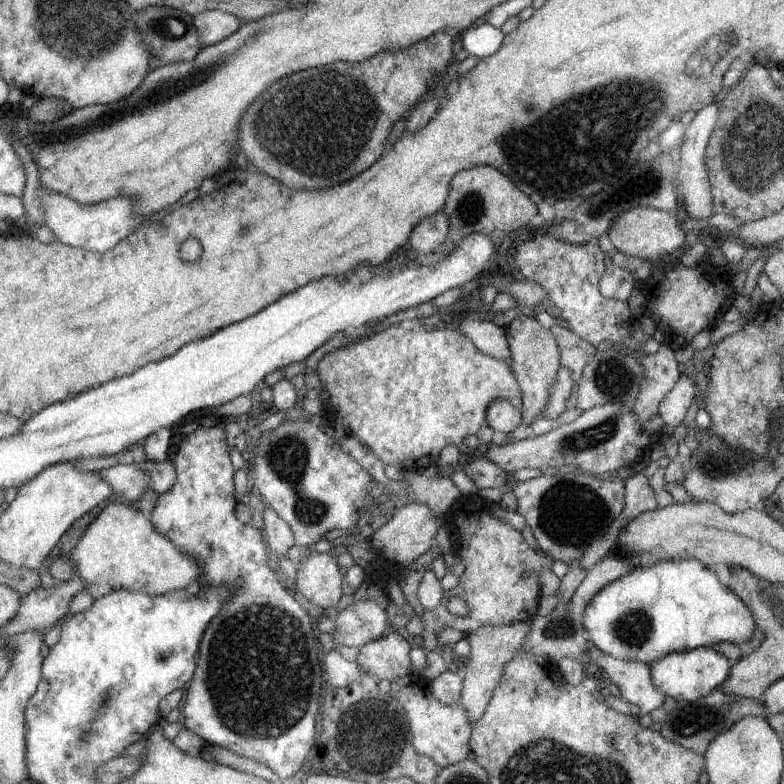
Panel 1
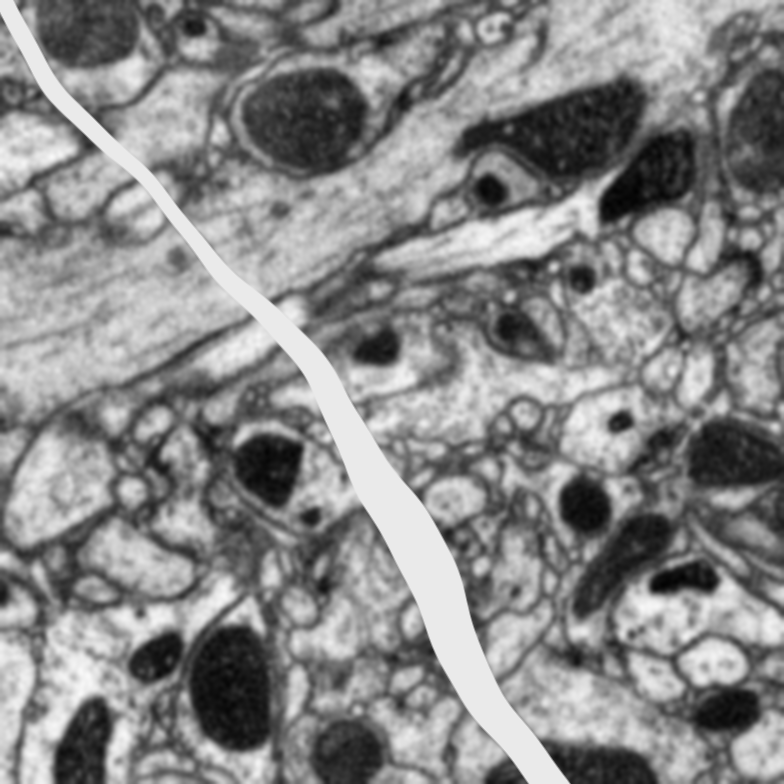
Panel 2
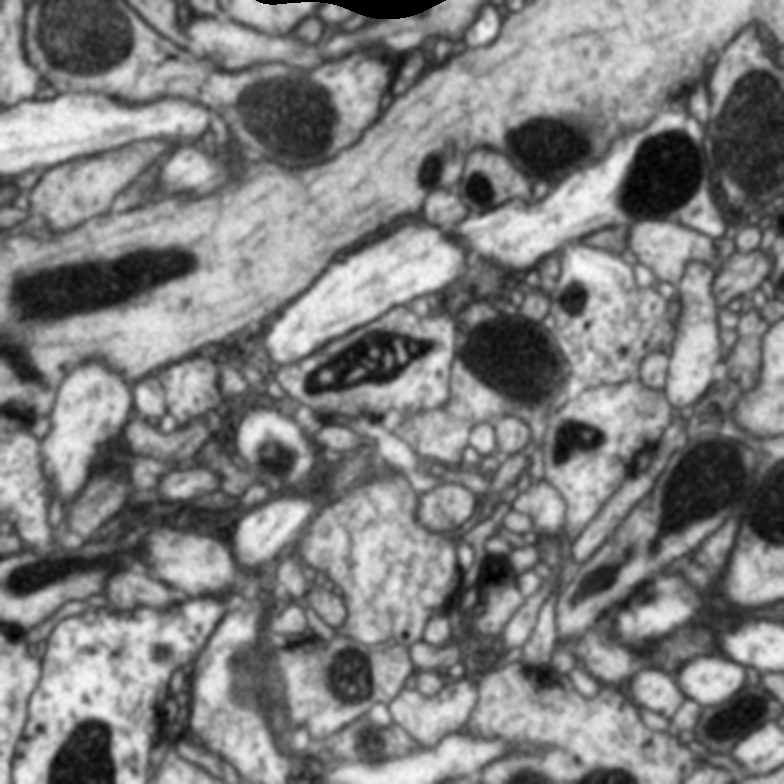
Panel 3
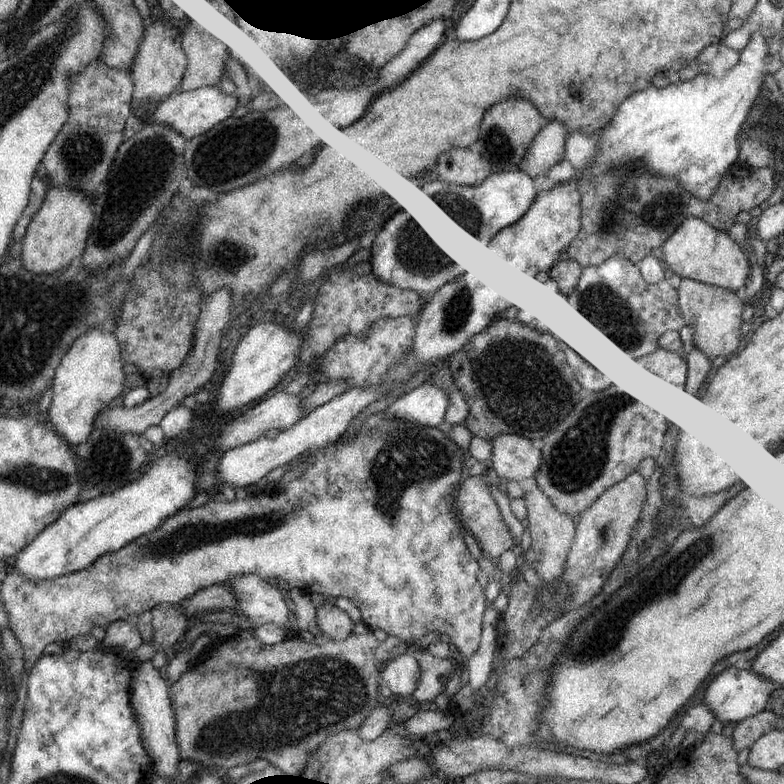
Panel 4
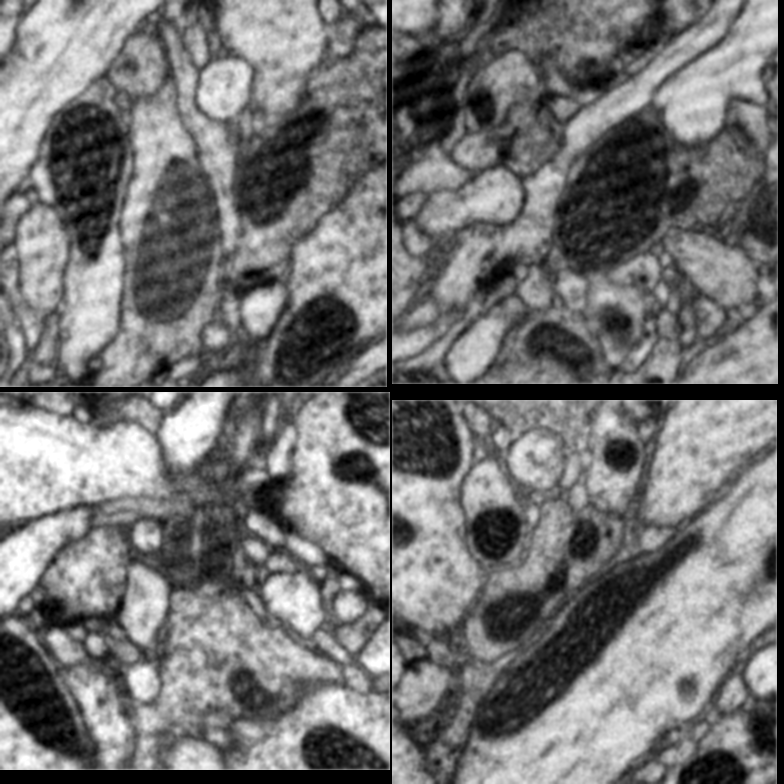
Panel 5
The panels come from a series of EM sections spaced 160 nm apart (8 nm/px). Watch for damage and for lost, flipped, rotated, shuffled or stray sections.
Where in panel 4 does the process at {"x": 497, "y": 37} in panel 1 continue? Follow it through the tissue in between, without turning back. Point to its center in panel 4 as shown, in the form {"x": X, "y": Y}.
{"x": 490, "y": 5}

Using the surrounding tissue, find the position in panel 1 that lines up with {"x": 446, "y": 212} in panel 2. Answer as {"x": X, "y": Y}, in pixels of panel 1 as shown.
{"x": 435, "y": 220}

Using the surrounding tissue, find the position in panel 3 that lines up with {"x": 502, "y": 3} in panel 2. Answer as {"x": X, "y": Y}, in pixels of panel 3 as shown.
{"x": 487, "y": 14}

